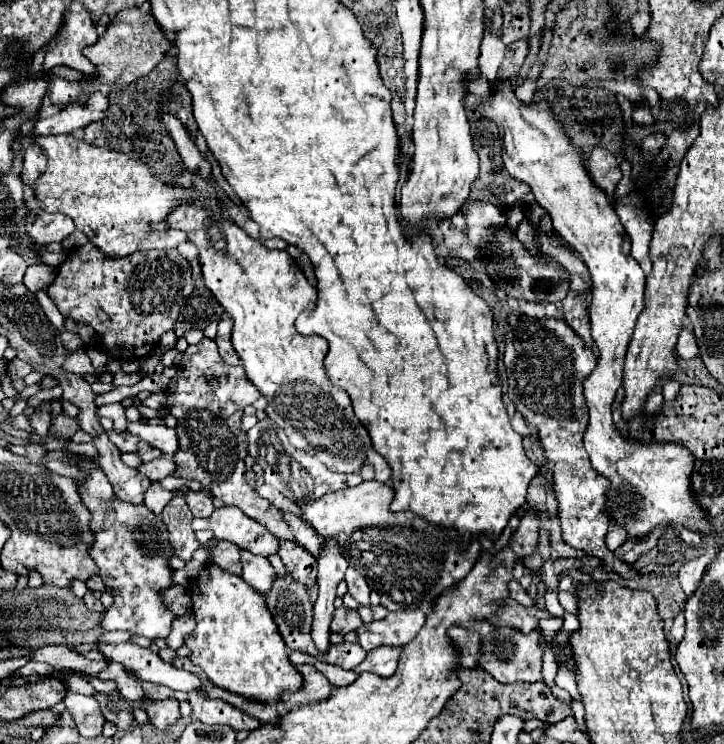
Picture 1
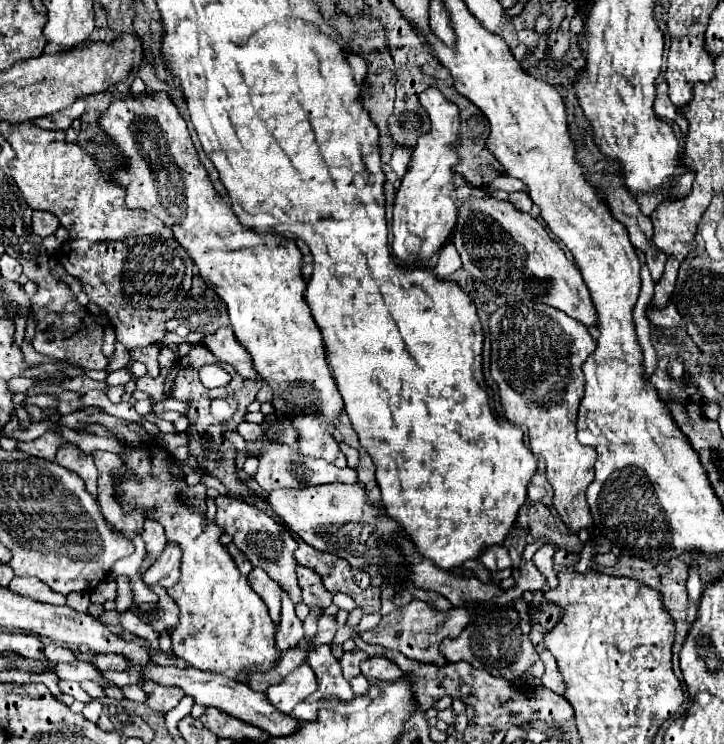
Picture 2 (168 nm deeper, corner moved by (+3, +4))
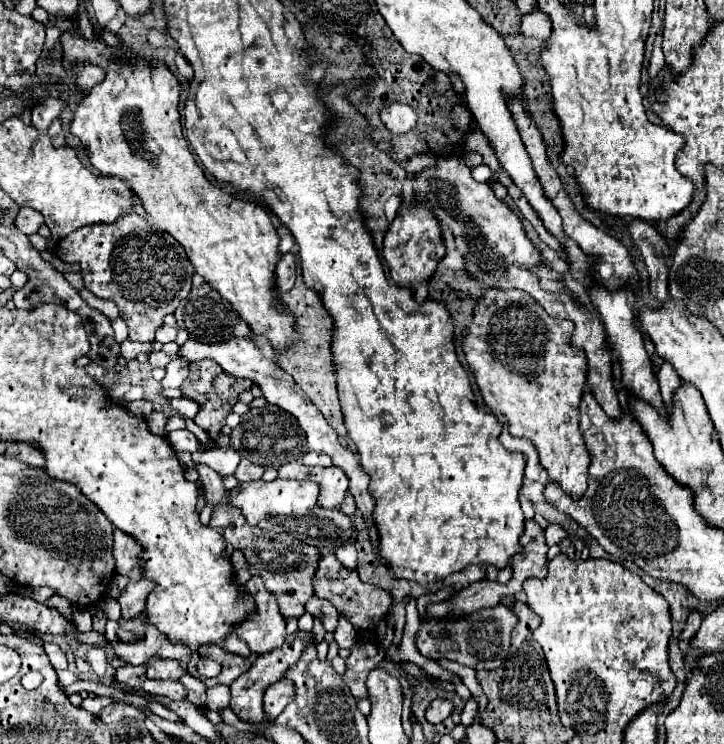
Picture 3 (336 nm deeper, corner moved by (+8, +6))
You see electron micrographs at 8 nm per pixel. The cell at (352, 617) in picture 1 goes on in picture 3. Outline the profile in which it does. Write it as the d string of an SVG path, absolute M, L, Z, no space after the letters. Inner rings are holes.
M298 630L298 632L294 632L294 634L290 634L290 636L286 638L286 642L284 642L282 648L272 650L272 652L268 652L268 654L256 656L256 660L254 660L252 666L250 666L250 670L244 672L242 676L238 676L238 680L234 680L232 686L230 686L230 690L232 690L230 708L232 708L242 720L246 720L246 722L248 722L248 720L260 720L260 716L264 714L264 710L262 710L262 696L264 696L264 690L266 690L270 684L274 684L274 682L278 682L278 680L282 680L282 678L286 676L288 668L300 660L300 654L306 650L308 644L314 644L314 634L312 634L312 632Z

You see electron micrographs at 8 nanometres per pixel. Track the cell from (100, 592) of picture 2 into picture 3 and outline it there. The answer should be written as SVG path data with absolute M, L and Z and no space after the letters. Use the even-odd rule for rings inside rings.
M140 578L138 582L128 582L128 586L122 590L122 594L116 598L122 606L122 618L130 620L144 612L146 598L154 590L154 582L150 578Z

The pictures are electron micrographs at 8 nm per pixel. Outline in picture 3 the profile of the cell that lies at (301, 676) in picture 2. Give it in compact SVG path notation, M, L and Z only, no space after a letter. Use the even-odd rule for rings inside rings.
M284 678L274 682L272 686L268 686L266 694L264 694L264 712L268 718L276 718L292 700L296 698L296 688L294 682Z

